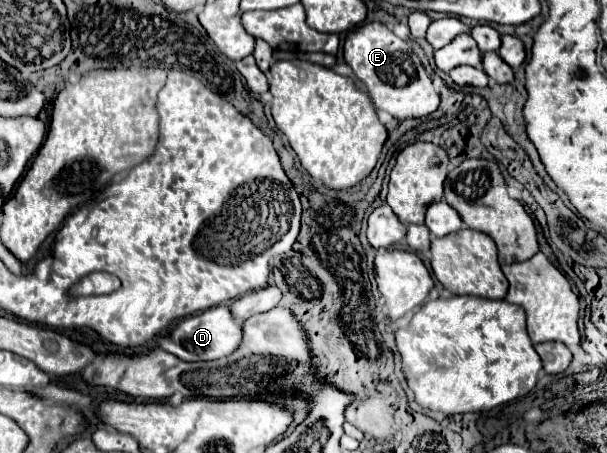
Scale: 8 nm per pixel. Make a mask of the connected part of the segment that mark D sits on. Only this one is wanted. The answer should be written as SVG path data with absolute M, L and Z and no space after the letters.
M218 305L204 313L182 319L166 337L158 337L156 343L160 349L176 355L182 361L212 361L230 355L238 347L240 339L242 339L240 323L234 321L226 305Z

